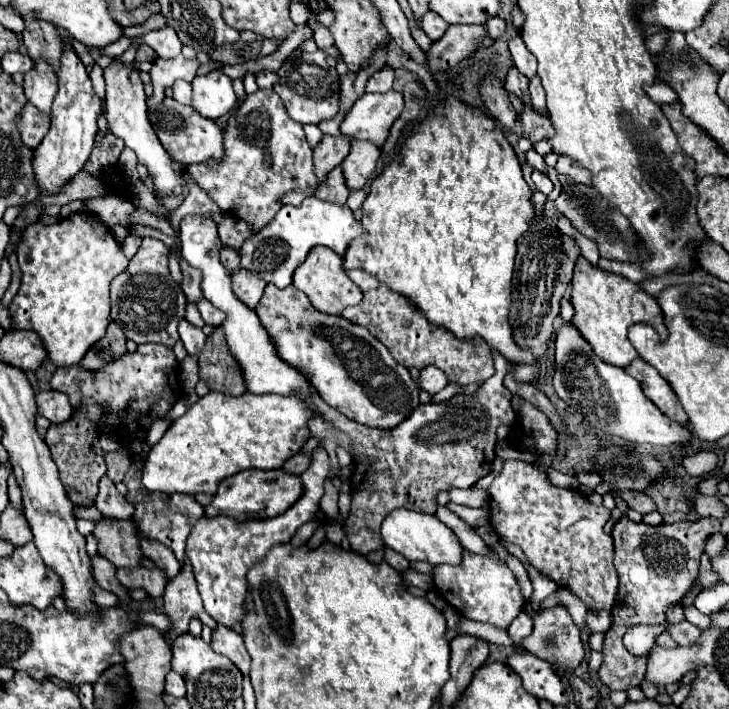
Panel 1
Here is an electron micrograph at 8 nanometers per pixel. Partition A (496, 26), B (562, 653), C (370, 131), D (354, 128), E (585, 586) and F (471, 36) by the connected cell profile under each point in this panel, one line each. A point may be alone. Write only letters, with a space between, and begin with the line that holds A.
A
B
C D
E
F

